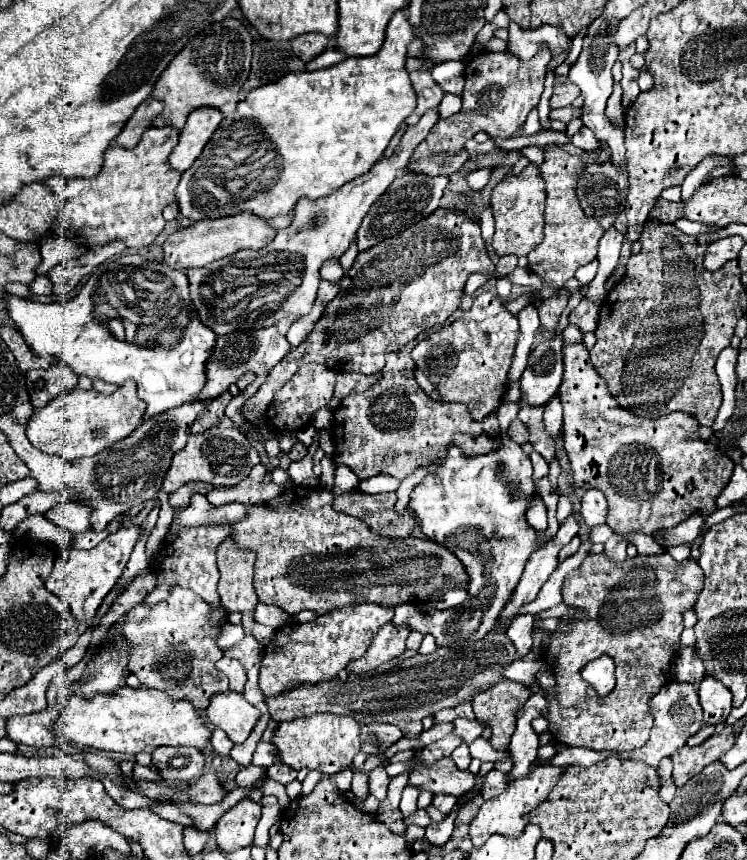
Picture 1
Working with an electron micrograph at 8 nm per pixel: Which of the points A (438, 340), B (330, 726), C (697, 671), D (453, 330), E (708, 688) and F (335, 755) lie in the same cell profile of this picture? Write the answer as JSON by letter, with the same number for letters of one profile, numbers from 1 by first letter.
{"A":1,"B":2,"C":3,"D":1,"E":4,"F":2}

